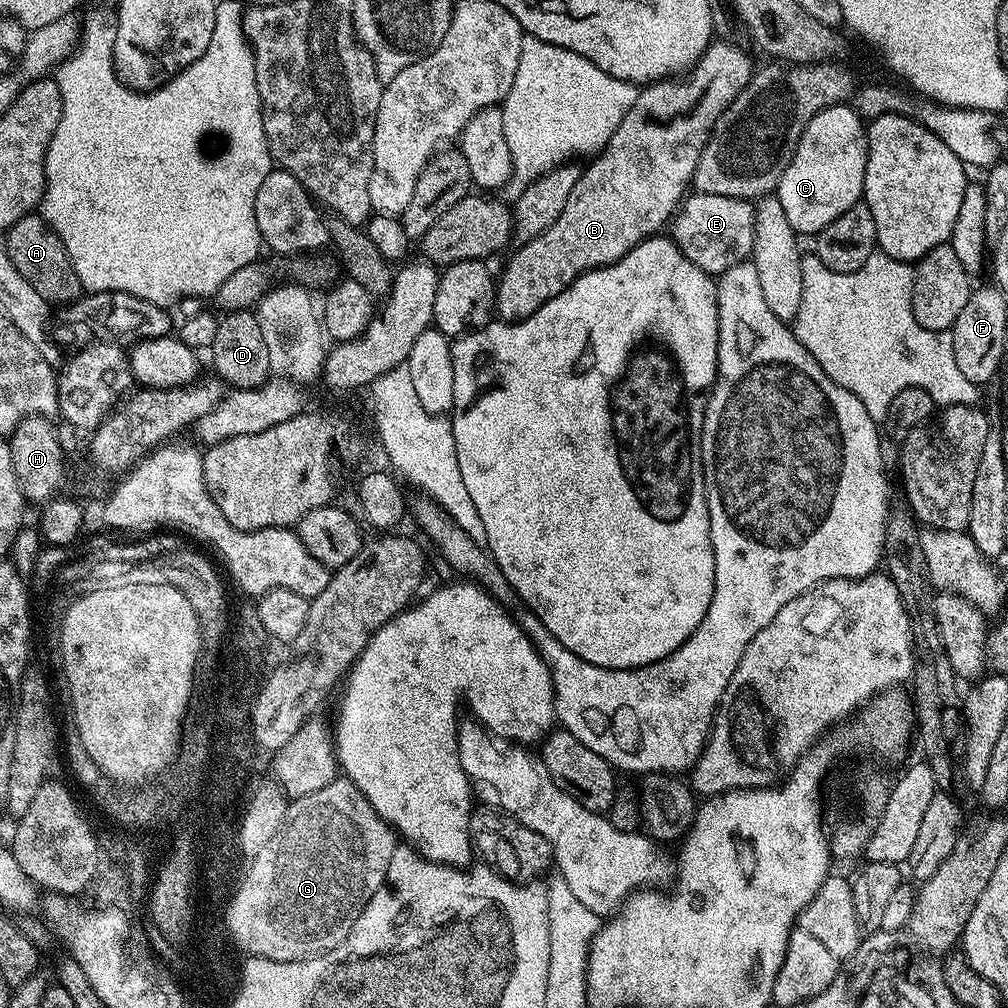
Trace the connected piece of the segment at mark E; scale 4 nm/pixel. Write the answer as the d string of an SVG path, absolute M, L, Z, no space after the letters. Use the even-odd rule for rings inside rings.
M696 192L689 195L675 213L670 236L694 266L709 274L719 274L730 270L730 266L745 263L753 255L755 220L756 209L749 201Z

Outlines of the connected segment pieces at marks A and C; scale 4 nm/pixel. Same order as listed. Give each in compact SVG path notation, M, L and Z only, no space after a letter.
M43 215L18 218L3 240L8 257L14 262L14 270L18 270L18 274L22 274L22 278L26 278L26 282L30 282L30 286L34 286L34 290L38 290L49 305L71 304L82 295L80 279L78 274L74 274L74 266L62 246L62 238L58 238L55 230L44 221Z
M841 102L829 108L823 108L821 112L814 114L814 118L810 118L806 130L802 130L798 138L794 154L774 193L782 204L787 221L797 234L803 234L803 232L817 234L852 206L861 203L866 178L868 130L865 121L856 113L855 107L848 105L847 108L846 104Z

